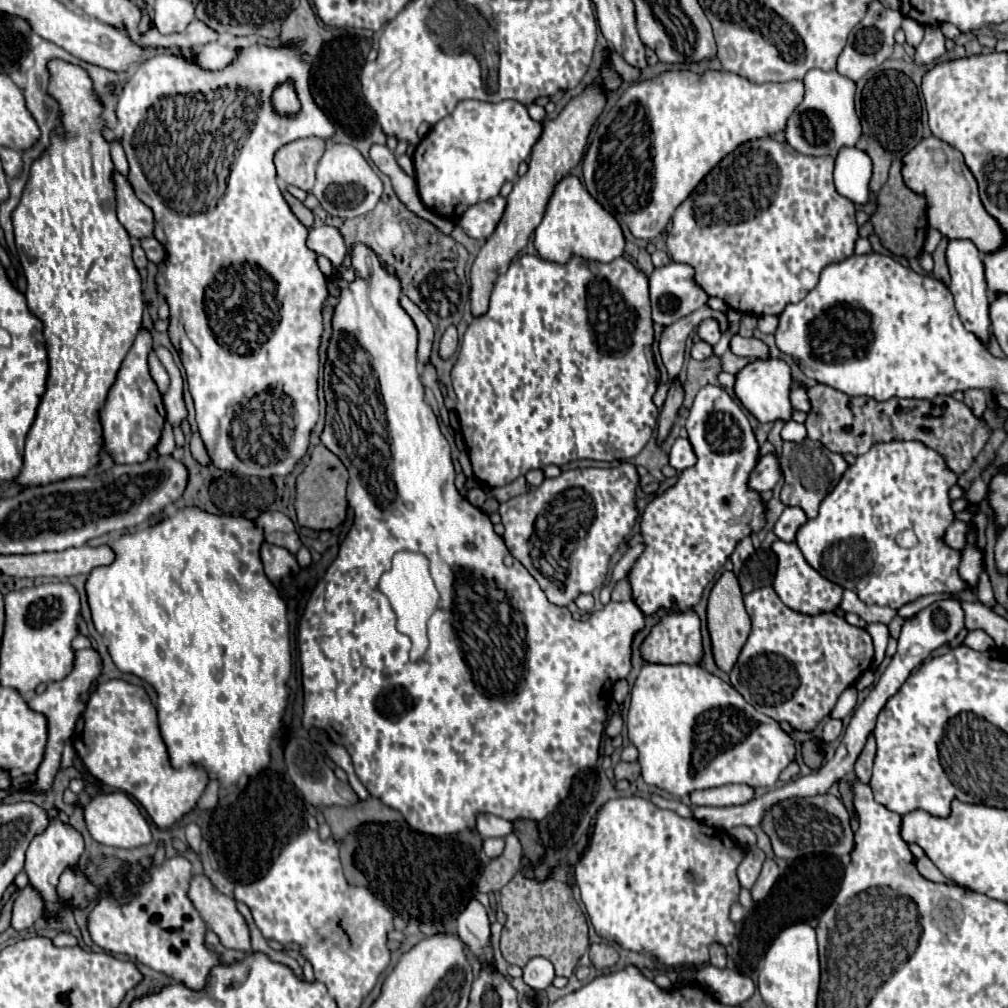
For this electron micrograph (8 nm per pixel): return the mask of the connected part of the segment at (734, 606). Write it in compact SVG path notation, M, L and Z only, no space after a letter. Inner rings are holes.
M725 571L711 589L709 605L707 605L707 629L709 629L711 645L713 645L713 659L721 671L729 673L751 631L751 619L743 607L743 595L741 595L737 577L731 571Z

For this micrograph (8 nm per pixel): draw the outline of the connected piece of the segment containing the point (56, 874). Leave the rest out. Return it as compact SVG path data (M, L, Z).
M51 819L45 833L37 835L29 849L27 849L27 861L25 861L25 873L29 877L29 885L41 895L43 899L43 917L45 919L59 919L61 913L71 909L71 901L61 901L57 895L57 883L63 871L75 869L79 863L79 857L83 853L83 837L77 833L71 825L63 825L59 819Z

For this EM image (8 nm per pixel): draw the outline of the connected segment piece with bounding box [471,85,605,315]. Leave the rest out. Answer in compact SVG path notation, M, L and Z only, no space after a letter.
M589 85L581 95L569 101L569 105L559 113L557 119L551 119L539 137L539 141L533 145L531 159L529 159L529 171L519 177L519 181L513 185L513 191L507 197L507 209L493 231L493 235L485 241L481 247L473 267L471 267L471 309L473 315L483 315L489 307L489 297L495 287L495 281L499 275L503 275L509 269L511 259L527 245L527 239L535 231L535 227L541 223L545 207L549 203L549 195L553 195L553 187L571 173L573 167L579 165L589 131L599 117L599 113L605 107L605 93L597 85Z

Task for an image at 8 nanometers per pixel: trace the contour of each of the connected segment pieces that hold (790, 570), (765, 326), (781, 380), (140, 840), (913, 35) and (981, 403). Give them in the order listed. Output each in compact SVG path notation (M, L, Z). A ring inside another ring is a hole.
M775 541L773 543L773 551L777 553L779 565L777 565L777 575L773 581L773 587L777 591L777 595L781 597L781 601L805 615L819 615L819 613L827 613L827 611L835 611L839 607L843 589L831 581L827 581L825 577L821 577L801 555L797 543L785 543L785 541Z
M761 315L757 319L757 329L761 333L773 333L777 329L777 317L775 315Z
M757 359L749 365L745 365L737 375L735 375L735 397L743 403L743 407L753 413L761 423L773 423L777 419L789 421L791 419L791 403L789 403L789 391L793 385L793 377L789 371L789 365L779 359Z
M113 791L113 793L99 793L95 795L87 805L83 805L83 817L87 823L87 831L91 833L91 837L103 845L111 845L111 847L139 847L139 845L147 845L151 841L151 831L149 831L149 823L145 821L145 817L139 813L137 805L121 791Z
M903 19L901 29L905 31L909 45L917 47L921 43L921 39L923 39L923 27L921 27L921 23L913 23L913 19Z
M969 389L969 391L965 391L963 403L967 407L971 407L977 417L981 417L983 411L985 411L985 405L987 405L987 395L985 395L983 389Z

